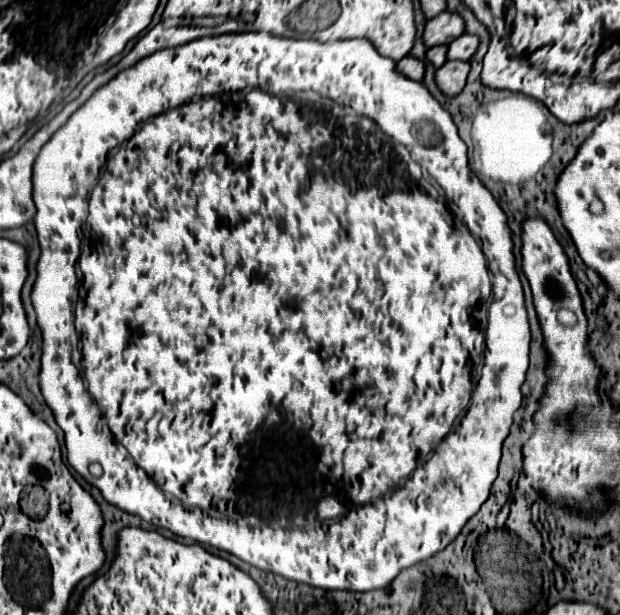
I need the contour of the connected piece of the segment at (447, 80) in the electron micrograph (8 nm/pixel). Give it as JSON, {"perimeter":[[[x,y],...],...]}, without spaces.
{"perimeter":[[[448,60],[442,68],[436,72],[436,84],[446,96],[456,96],[464,90],[466,78],[470,74],[470,62],[460,60]]]}

